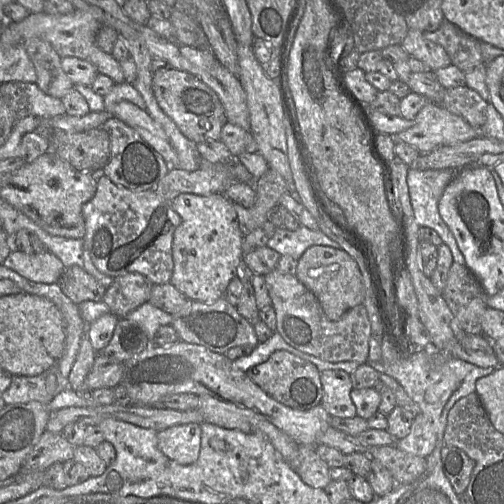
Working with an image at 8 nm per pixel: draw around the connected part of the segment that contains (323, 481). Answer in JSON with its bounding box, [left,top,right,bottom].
[295,445,332,489]

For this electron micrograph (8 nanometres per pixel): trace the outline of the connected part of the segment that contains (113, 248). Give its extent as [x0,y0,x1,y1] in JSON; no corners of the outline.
[82,174,181,285]

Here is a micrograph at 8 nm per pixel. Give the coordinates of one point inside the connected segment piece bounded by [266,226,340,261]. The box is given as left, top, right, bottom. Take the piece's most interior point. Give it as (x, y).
(294, 243)

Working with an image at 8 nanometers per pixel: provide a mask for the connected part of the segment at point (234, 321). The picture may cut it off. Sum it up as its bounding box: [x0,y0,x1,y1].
[171,298,259,354]

